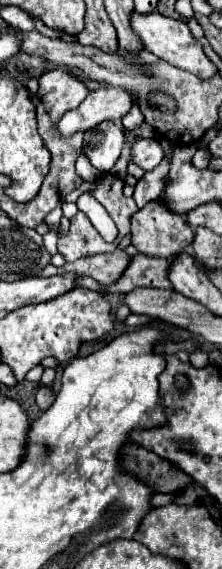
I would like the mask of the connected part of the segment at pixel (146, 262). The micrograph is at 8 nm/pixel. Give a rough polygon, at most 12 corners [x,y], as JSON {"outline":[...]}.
{"outline":[[136,254],[106,294],[126,294],[138,286],[172,288],[170,260]]}

